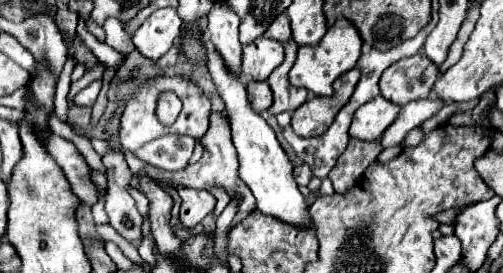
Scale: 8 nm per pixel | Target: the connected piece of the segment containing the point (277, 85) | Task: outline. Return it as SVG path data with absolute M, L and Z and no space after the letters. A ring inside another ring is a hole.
M290 44L286 46L286 58L284 62L270 74L268 78L268 84L274 92L274 102L272 106L268 108L270 114L280 114L280 112L294 112L296 108L300 108L306 98L308 98L308 92L304 88L294 88L290 86L288 82L288 70L292 68L294 64L294 58L296 58L296 50L298 46L296 44Z

